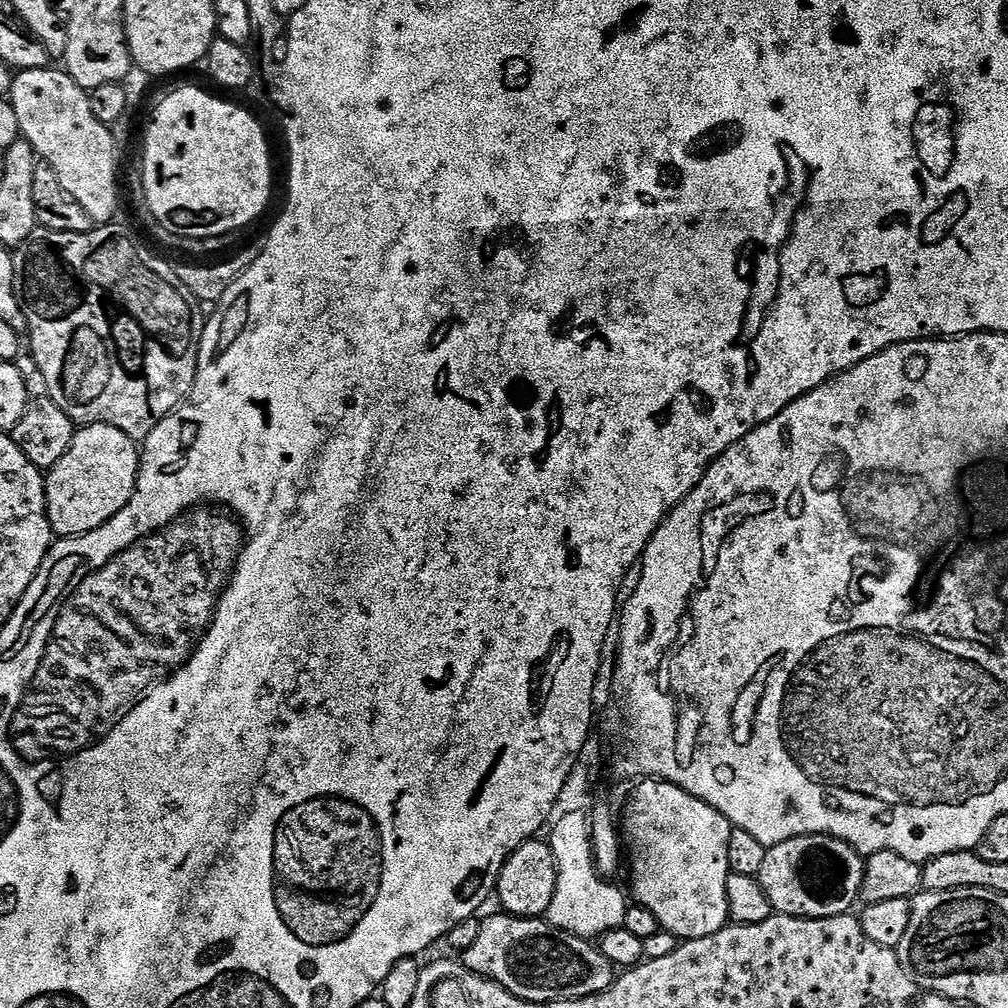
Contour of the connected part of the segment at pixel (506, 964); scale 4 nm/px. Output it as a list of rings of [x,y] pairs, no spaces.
[[[484,916],[481,919],[481,933],[474,946],[462,952],[462,963],[474,974],[485,976],[487,980],[500,984],[507,992],[538,1006],[555,1000],[577,1000],[587,996],[597,996],[616,981],[618,969],[602,954],[591,939],[576,936],[572,932],[555,928],[547,919],[530,916]]]

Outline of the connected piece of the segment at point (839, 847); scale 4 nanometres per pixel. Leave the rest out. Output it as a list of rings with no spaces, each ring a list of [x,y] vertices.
[[[795,836],[768,849],[758,877],[766,898],[770,898],[773,913],[782,916],[799,916],[801,920],[821,920],[846,916],[860,900],[864,881],[865,857],[853,844],[833,836]]]

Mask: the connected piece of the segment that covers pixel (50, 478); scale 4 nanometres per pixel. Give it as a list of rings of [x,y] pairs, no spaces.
[[[109,424],[83,425],[73,435],[70,450],[66,450],[59,462],[46,472],[44,489],[48,521],[53,533],[60,538],[84,536],[113,520],[132,501],[136,492],[136,480],[140,476],[140,454],[137,441],[130,439],[122,430]]]

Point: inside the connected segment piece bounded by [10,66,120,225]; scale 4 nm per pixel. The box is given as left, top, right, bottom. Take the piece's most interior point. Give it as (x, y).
(54, 114)

